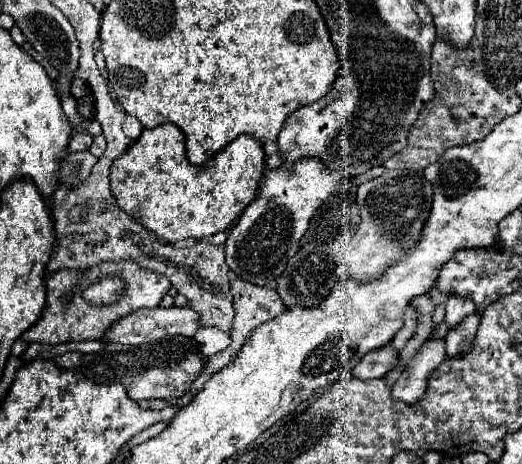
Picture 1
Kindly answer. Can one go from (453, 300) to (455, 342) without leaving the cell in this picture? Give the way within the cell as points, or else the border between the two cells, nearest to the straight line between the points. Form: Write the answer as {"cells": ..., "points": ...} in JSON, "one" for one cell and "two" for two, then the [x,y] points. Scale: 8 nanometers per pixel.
{"cells":"two","points":[[450,329],[453,329],[457,324],[464,321],[466,317],[476,312]]}

